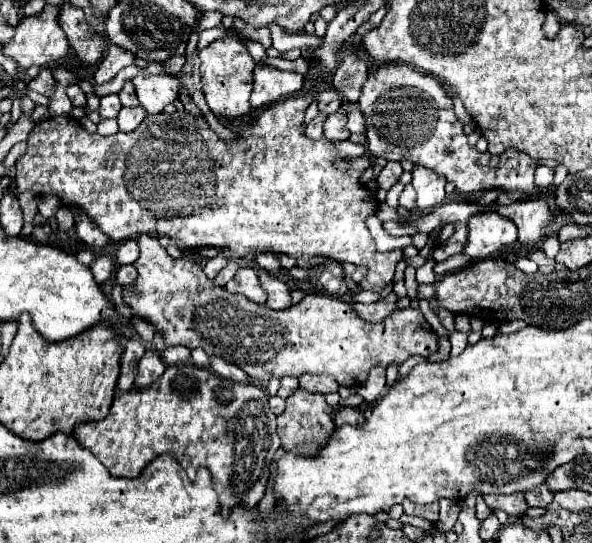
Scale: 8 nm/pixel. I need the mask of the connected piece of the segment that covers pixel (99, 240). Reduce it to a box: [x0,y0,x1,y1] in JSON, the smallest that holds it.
[74,210,108,248]

